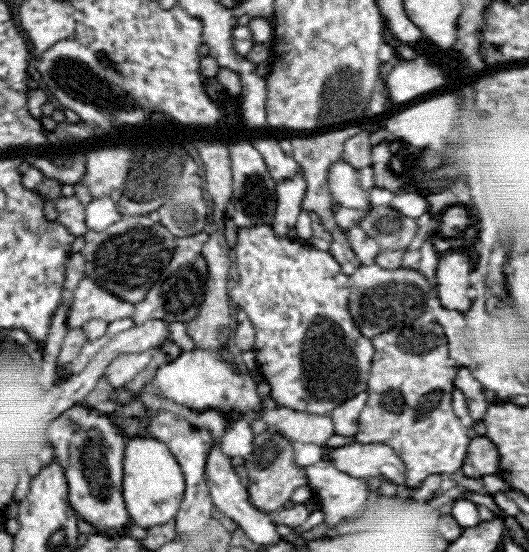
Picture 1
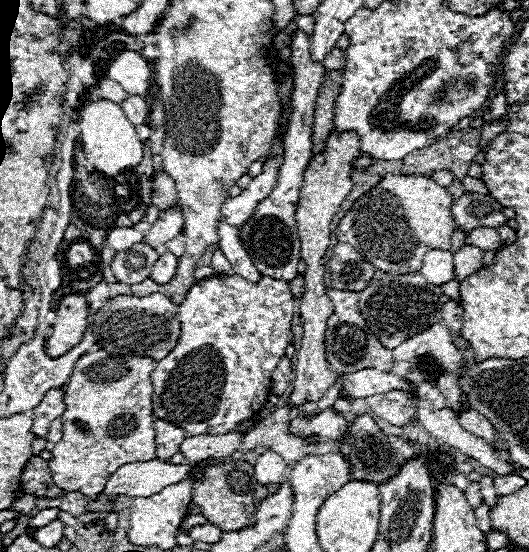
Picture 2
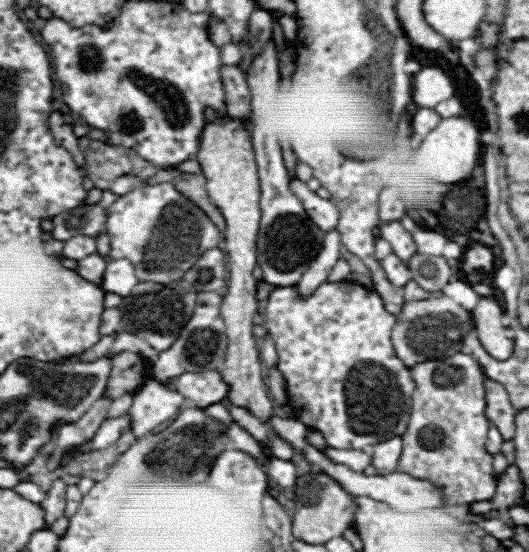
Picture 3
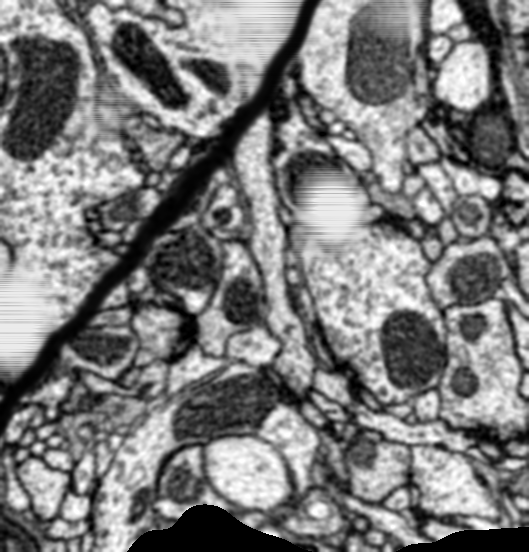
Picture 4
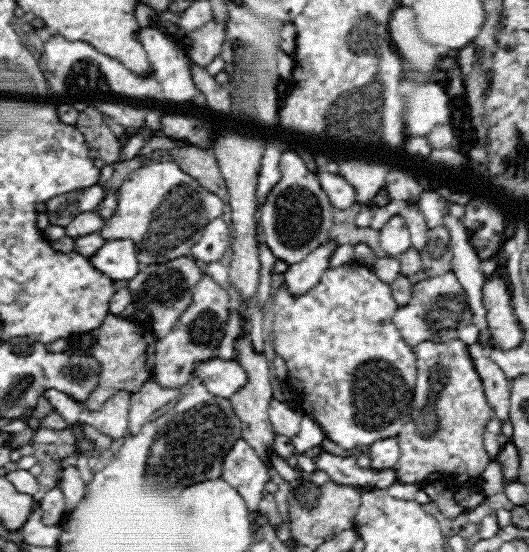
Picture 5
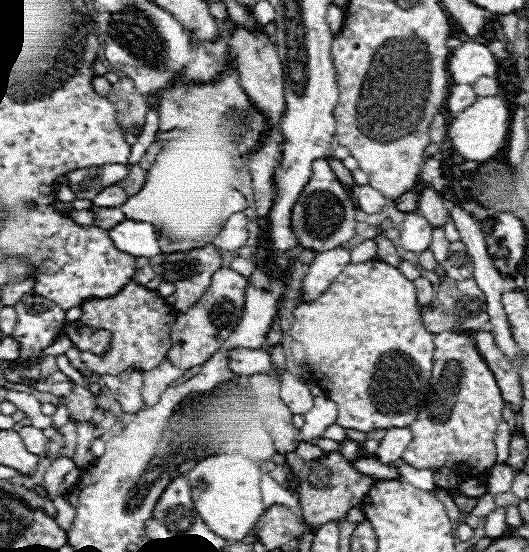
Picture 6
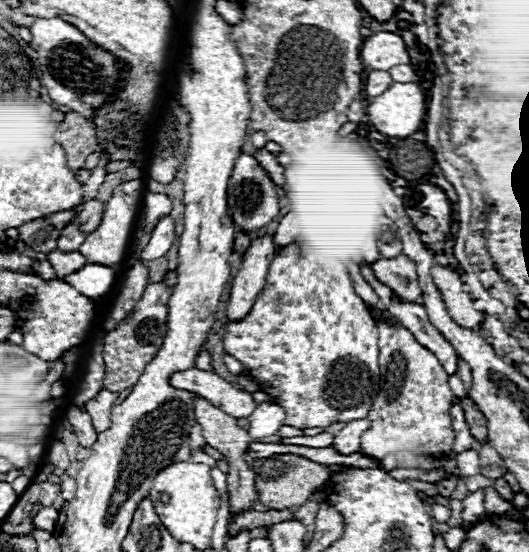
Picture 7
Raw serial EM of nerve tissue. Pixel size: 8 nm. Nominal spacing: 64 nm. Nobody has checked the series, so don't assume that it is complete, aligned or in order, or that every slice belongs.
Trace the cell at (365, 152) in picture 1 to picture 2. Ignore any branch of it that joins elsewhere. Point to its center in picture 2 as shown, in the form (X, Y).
(164, 191)

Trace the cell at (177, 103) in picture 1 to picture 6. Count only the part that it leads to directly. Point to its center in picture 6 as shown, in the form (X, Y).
(140, 38)

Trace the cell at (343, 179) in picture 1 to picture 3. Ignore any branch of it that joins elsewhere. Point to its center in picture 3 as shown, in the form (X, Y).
(394, 233)

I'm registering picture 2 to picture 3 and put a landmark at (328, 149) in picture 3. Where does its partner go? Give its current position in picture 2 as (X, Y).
(231, 149)

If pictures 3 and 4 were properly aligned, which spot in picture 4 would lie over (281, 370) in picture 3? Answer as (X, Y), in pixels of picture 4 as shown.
(320, 321)

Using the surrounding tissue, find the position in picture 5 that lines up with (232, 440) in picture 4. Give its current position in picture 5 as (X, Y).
(198, 485)

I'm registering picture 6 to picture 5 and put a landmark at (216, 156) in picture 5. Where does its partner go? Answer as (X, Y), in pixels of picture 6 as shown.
(244, 150)

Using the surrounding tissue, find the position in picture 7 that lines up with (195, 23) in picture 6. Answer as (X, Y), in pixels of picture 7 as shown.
(153, 54)

